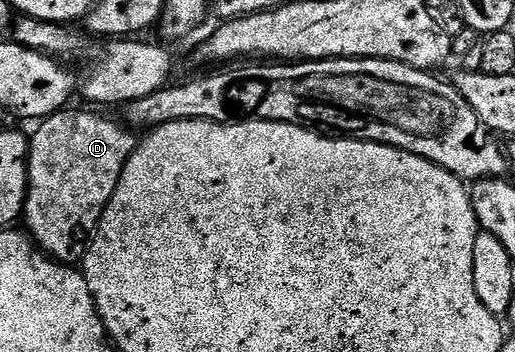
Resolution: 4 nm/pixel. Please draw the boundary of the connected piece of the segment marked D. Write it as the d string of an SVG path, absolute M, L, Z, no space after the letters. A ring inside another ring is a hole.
M66 107L44 118L29 137L29 190L25 196L24 228L42 253L62 263L81 263L97 231L97 224L121 178L127 159L137 149L138 138L124 124L116 125L97 113Z

